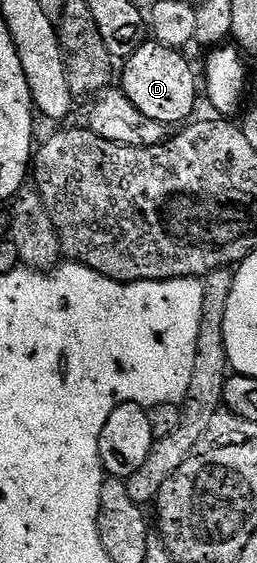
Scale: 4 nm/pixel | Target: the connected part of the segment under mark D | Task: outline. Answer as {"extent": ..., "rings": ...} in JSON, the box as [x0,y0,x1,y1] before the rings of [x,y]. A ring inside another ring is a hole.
{"extent":[119,42,199,126],"rings":[[[146,42],[124,61],[122,68],[125,69],[119,72],[120,91],[141,111],[142,116],[166,126],[184,125],[197,104],[197,92],[199,96],[199,76],[193,73],[192,66],[181,56],[184,55],[178,49]]]}

